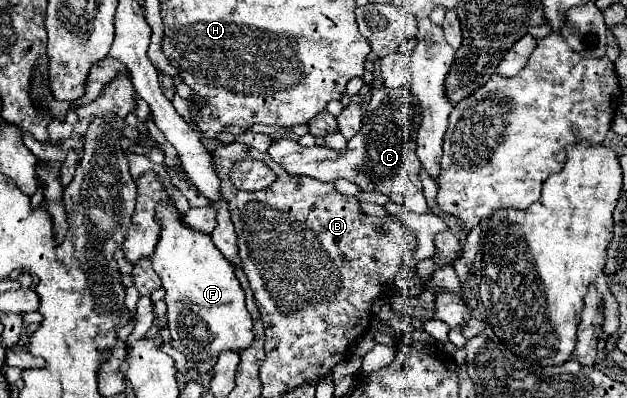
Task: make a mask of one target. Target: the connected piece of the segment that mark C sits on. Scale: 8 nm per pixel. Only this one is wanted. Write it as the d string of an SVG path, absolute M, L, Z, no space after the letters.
M375 86L371 100L363 112L361 130L347 142L343 152L327 146L301 146L293 138L277 138L269 146L269 156L283 166L293 176L309 176L321 182L333 182L345 178L357 184L365 192L379 192L389 196L393 202L401 204L405 210L423 214L429 206L423 198L423 186L419 180L419 160L415 154L417 124L421 122L421 112L409 96L409 88L385 90Z

